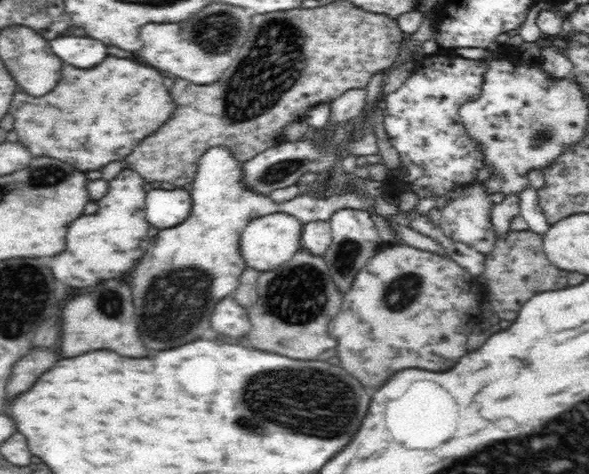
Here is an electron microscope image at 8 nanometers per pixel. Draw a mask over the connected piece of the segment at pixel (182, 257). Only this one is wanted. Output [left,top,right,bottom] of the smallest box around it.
[129,146,385,350]

